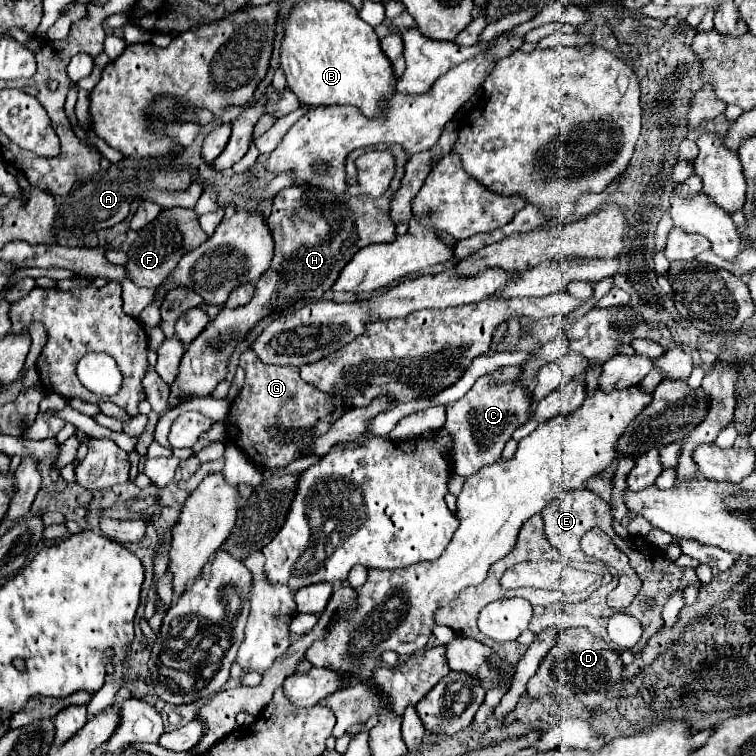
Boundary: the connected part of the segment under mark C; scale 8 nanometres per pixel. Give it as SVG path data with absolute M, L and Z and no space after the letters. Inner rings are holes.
M505 367L491 375L477 379L473 389L455 403L447 405L447 421L445 429L453 435L455 449L455 473L461 477L471 477L479 473L485 465L497 463L501 459L503 447L509 441L511 433L523 425L531 413L531 397L515 385L519 375L519 367ZM493 381L503 381L503 385L491 387Z

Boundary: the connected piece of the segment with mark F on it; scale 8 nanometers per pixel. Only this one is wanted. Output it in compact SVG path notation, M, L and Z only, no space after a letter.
M183 207L163 209L153 223L149 223L147 227L143 227L139 231L139 239L129 249L127 271L129 271L131 281L141 287L155 289L169 277L169 273L177 267L177 263L181 261L181 257L185 253L197 249L197 245L201 245L205 241L207 241L207 235L199 227L199 221L197 221L193 209L183 209Z

